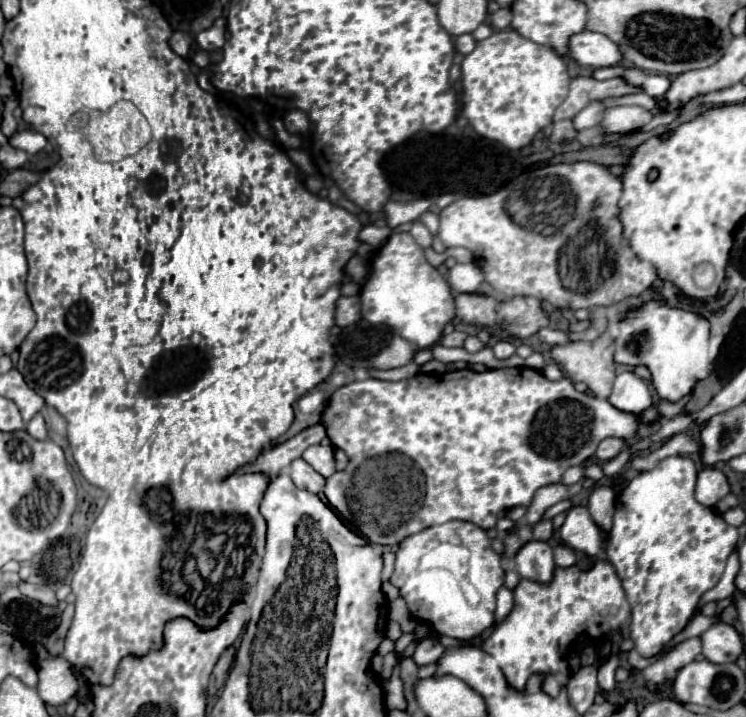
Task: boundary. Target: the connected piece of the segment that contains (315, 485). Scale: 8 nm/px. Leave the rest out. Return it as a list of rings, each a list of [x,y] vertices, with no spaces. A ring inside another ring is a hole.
[[[303,458],[293,460],[293,464],[291,464],[291,480],[295,482],[297,488],[307,490],[311,494],[323,492],[323,486],[325,486],[325,478],[319,472],[315,472]]]

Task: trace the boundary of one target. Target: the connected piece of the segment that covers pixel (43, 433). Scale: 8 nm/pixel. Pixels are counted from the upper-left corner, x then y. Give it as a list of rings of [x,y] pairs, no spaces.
[[[41,414],[33,416],[33,420],[29,420],[27,432],[29,432],[33,438],[37,438],[37,440],[45,440],[45,438],[47,438],[47,426],[45,426],[45,420],[43,420]]]

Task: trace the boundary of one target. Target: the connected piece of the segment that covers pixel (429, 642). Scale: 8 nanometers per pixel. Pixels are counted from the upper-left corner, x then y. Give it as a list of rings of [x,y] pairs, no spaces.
[[[425,638],[419,642],[415,654],[413,654],[413,660],[423,666],[423,664],[431,664],[431,662],[437,662],[441,658],[441,654],[445,652],[445,648],[441,646],[441,642],[437,638]]]

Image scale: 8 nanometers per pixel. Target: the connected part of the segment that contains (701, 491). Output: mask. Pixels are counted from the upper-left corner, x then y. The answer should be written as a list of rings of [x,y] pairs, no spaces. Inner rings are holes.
[[[703,468],[697,476],[697,488],[695,488],[695,498],[703,506],[715,506],[723,496],[729,494],[729,482],[723,472],[715,468]]]

